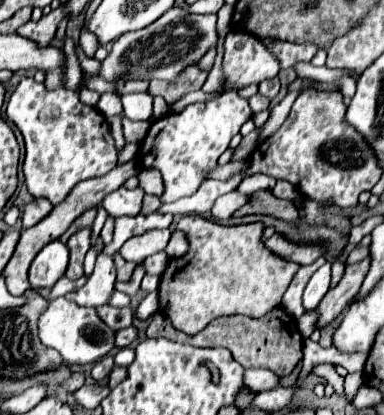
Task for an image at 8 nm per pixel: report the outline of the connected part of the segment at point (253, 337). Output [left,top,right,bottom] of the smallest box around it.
[146,308,302,376]

